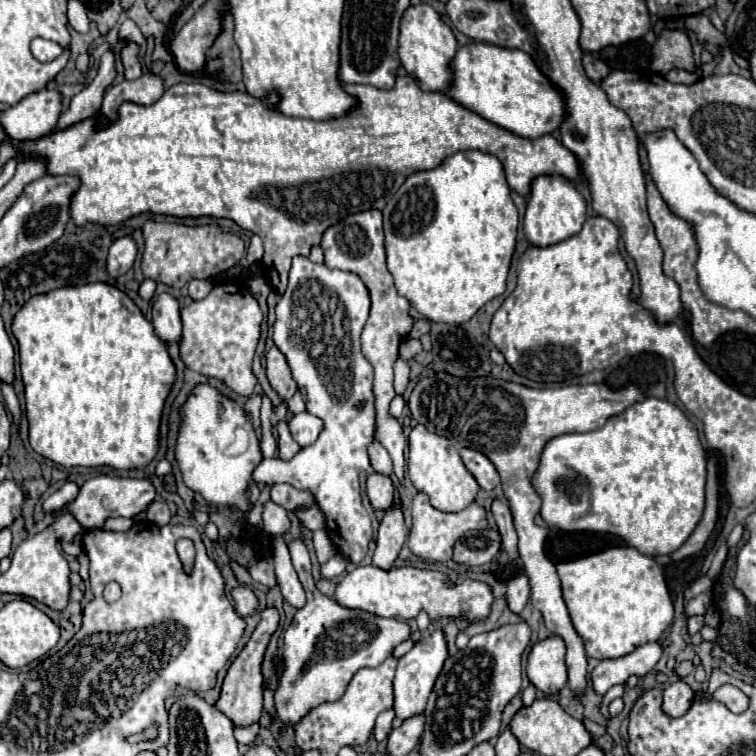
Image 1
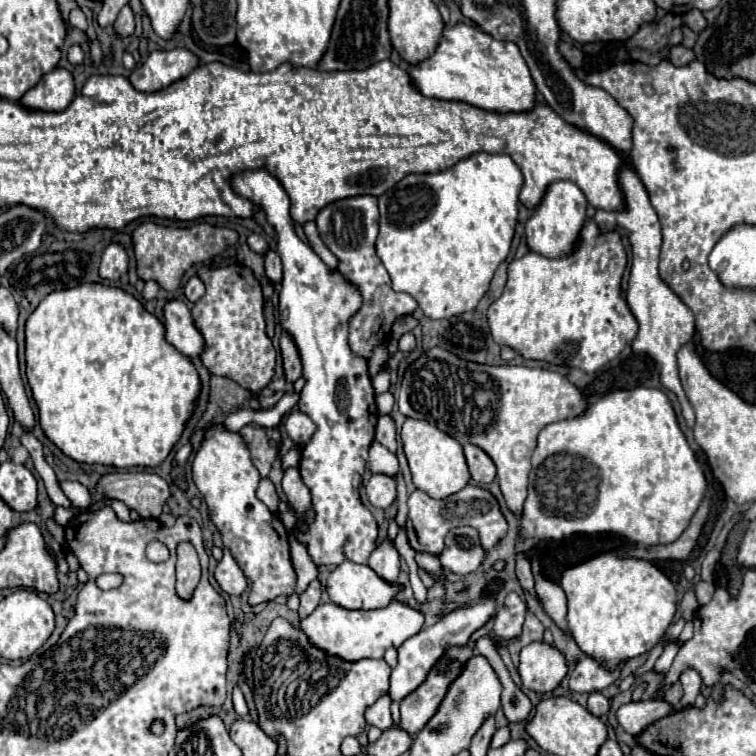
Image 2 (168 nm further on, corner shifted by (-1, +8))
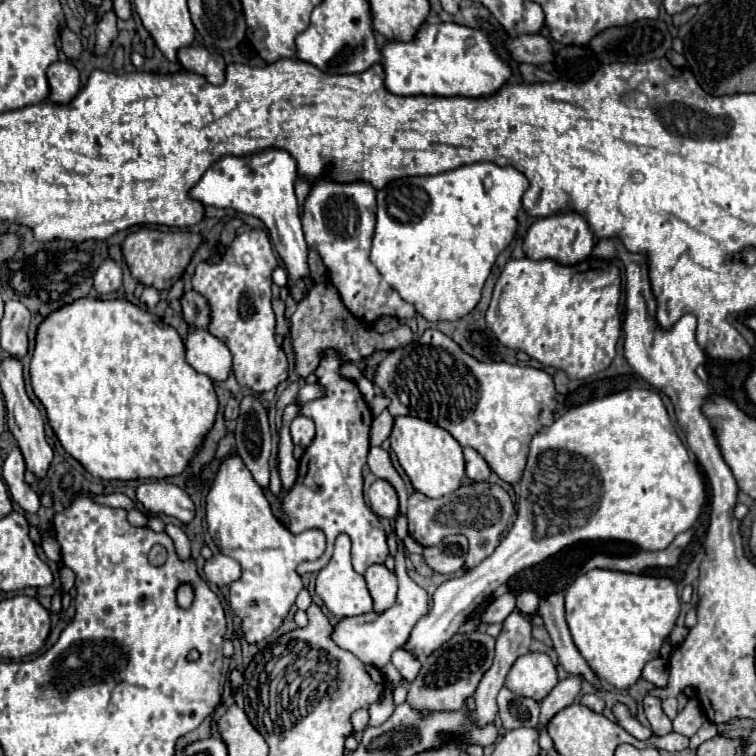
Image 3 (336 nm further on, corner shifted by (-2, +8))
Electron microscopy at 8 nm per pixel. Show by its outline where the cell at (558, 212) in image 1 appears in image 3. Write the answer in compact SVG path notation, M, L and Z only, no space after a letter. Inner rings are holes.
M567 211L567 213L557 213L551 217L537 219L525 235L523 251L529 259L553 259L561 265L575 265L591 255L593 245L595 245L595 239L587 221L581 215Z

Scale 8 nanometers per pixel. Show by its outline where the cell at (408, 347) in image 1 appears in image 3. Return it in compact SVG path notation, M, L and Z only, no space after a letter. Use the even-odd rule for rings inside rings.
M329 283L315 285L311 293L299 303L297 311L291 315L291 341L297 357L297 373L305 379L307 375L315 373L319 367L323 351L331 349L339 355L345 363L359 363L363 357L373 355L375 351L393 351L397 347L403 347L413 341L413 333L407 325L399 325L397 329L389 333L377 333L365 323L361 323L355 315L349 313L349 309L339 299L337 291Z

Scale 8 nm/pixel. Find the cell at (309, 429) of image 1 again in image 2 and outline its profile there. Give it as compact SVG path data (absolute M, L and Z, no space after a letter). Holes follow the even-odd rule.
M292 411L292 413L286 417L284 427L286 427L290 439L292 439L294 443L298 443L300 447L306 445L308 439L312 437L312 433L314 433L314 423L312 423L312 419L310 419L306 413L302 413L302 411Z

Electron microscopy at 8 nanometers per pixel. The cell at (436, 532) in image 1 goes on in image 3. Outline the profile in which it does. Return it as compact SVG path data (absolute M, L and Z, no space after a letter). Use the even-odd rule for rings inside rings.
M481 481L481 483L467 483L461 485L457 491L441 497L429 499L423 493L413 493L409 497L409 535L421 545L435 545L443 537L451 533L463 533L469 539L469 553L463 565L465 571L477 567L485 557L489 557L499 541L509 533L509 527L515 521L515 507L509 493L495 483Z

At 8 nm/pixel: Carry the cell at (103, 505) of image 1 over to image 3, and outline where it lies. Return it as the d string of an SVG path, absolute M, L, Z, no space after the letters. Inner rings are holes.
M147 481L139 485L137 499L151 513L161 513L191 523L195 517L195 503L191 497L169 481Z

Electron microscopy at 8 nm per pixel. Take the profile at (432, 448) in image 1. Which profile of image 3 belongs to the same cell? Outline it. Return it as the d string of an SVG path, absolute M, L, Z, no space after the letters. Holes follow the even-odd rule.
M409 415L395 417L389 441L391 441L391 451L395 453L399 465L403 467L411 485L419 493L437 499L447 493L453 493L461 485L461 479L465 475L465 461L463 461L461 445L453 439L451 433L447 433L439 425L433 425L425 419L417 419Z

